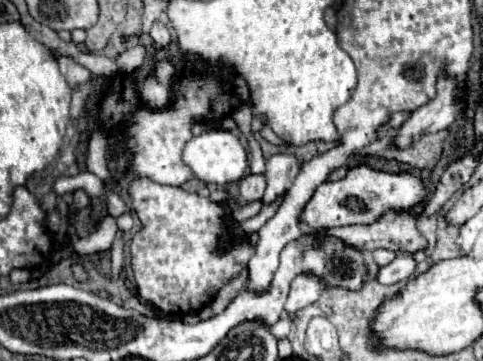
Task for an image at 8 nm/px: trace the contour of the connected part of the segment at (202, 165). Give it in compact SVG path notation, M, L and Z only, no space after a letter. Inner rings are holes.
M212 130L204 132L200 136L194 136L184 146L184 162L190 166L194 176L208 184L220 184L226 186L230 182L238 182L244 178L244 172L248 170L248 150L242 144L238 136L234 136L228 130Z

